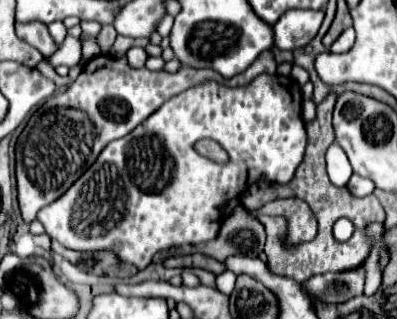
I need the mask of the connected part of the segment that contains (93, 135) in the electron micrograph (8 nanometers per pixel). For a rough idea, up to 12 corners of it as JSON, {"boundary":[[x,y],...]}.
{"boundary":[[91,59],[17,139],[27,225],[109,141],[219,73]]}

